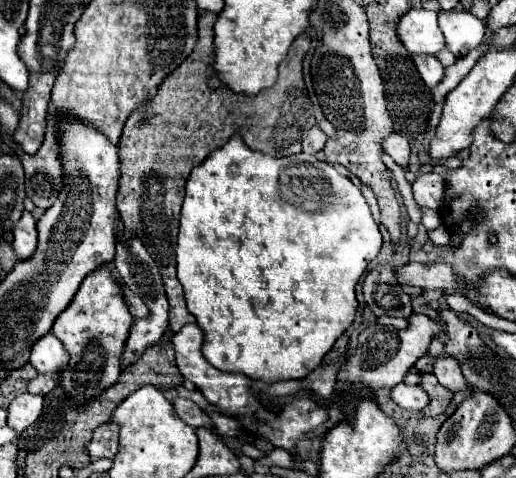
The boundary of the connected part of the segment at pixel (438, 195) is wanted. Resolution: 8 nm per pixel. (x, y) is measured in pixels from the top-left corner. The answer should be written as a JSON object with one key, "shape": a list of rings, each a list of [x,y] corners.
{"shape":[[[422,174],[416,176],[416,180],[412,182],[412,192],[414,192],[414,200],[422,206],[422,208],[430,208],[430,210],[440,210],[442,202],[444,202],[444,178],[440,174]]]}

